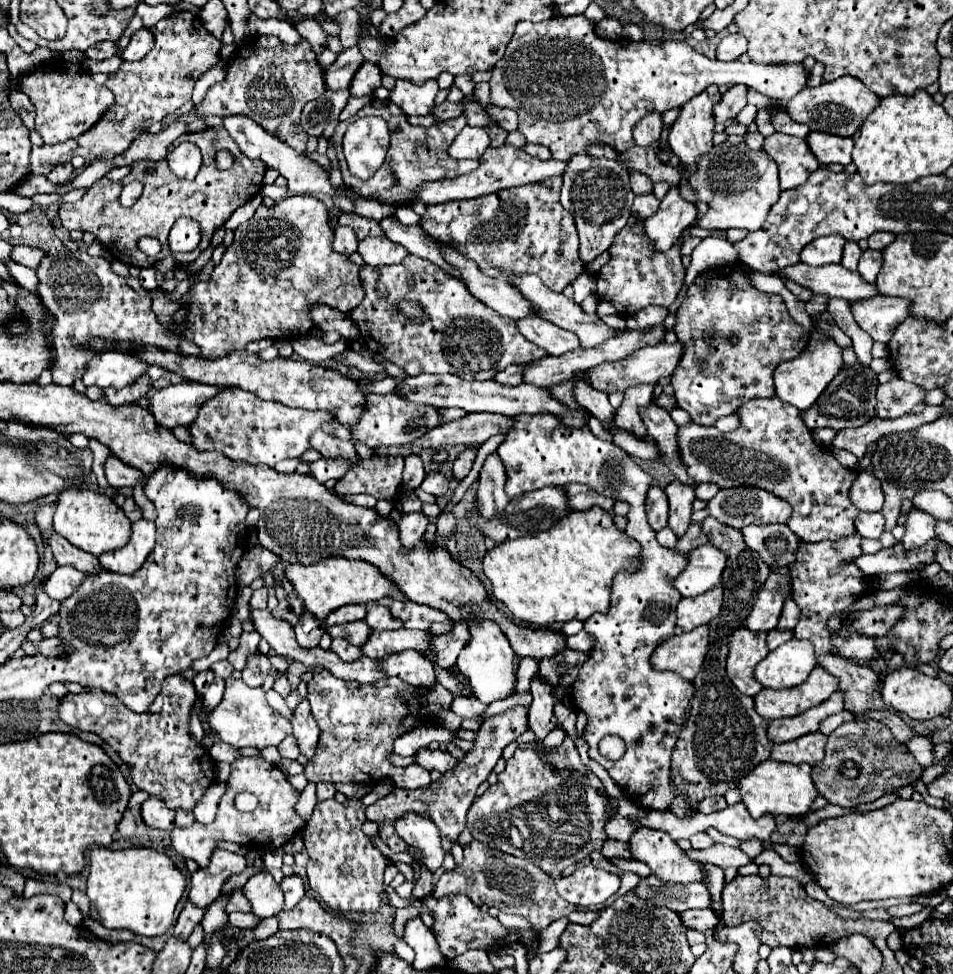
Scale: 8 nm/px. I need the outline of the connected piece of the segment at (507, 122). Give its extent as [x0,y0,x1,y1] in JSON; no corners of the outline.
[483,104,517,132]

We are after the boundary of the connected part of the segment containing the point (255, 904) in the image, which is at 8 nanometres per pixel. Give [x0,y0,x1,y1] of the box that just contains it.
[243,872,283,920]

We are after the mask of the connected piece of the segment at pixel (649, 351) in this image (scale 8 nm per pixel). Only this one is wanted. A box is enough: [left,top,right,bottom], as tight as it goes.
[587,342,681,394]

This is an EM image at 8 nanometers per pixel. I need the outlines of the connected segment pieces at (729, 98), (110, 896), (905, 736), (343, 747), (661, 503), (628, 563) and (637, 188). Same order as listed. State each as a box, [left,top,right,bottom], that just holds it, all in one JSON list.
[[715,84,747,124],[87,848,185,938],[863,710,919,742],[303,670,435,788],[647,486,667,530],[483,506,641,626],[631,172,653,194]]

